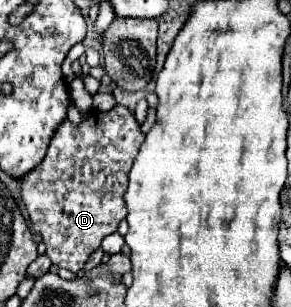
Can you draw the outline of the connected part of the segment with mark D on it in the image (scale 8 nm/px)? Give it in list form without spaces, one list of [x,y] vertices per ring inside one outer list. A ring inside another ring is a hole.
[[[115,105],[107,113],[93,111],[87,119],[81,121],[81,125],[71,125],[69,121],[63,121],[59,125],[51,139],[45,159],[23,177],[21,187],[21,197],[29,211],[33,229],[45,241],[47,257],[53,261],[53,265],[65,267],[73,273],[81,271],[89,255],[101,247],[103,237],[117,231],[121,219],[125,219],[127,215],[123,201],[127,173],[131,169],[133,159],[137,157],[137,149],[143,139],[145,135],[141,133],[135,115],[123,105]]]

